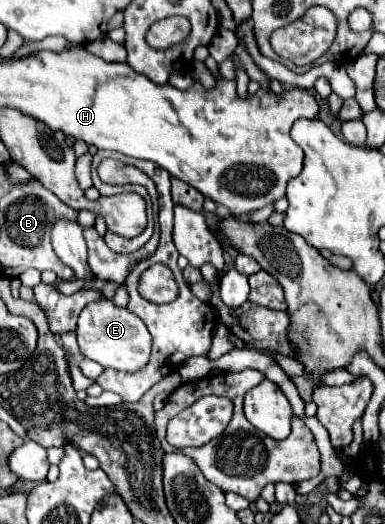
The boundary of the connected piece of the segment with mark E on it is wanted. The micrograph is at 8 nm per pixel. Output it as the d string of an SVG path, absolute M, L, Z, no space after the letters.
M102 296L98 300L100 302L90 302L80 312L78 328L76 328L80 352L86 358L102 364L104 368L114 368L124 372L142 370L150 362L150 352L152 352L152 336L148 328L136 314L116 306L110 298Z

